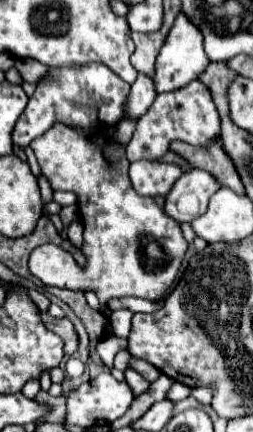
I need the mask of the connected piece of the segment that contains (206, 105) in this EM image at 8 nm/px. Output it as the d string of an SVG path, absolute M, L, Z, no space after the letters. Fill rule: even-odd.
M192 81L186 87L172 91L172 93L160 93L154 101L154 105L138 119L136 131L126 145L126 159L128 161L140 161L140 159L160 159L166 155L172 141L184 141L194 147L208 147L212 141L220 137L220 117L212 103L210 91L200 83Z

